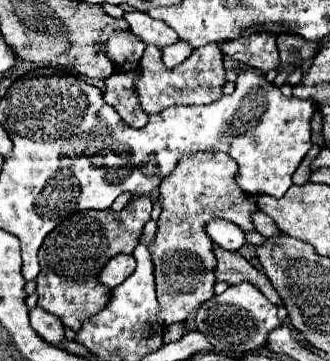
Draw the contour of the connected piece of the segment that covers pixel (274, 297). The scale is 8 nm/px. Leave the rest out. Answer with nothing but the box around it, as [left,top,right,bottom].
[215,245,283,307]

